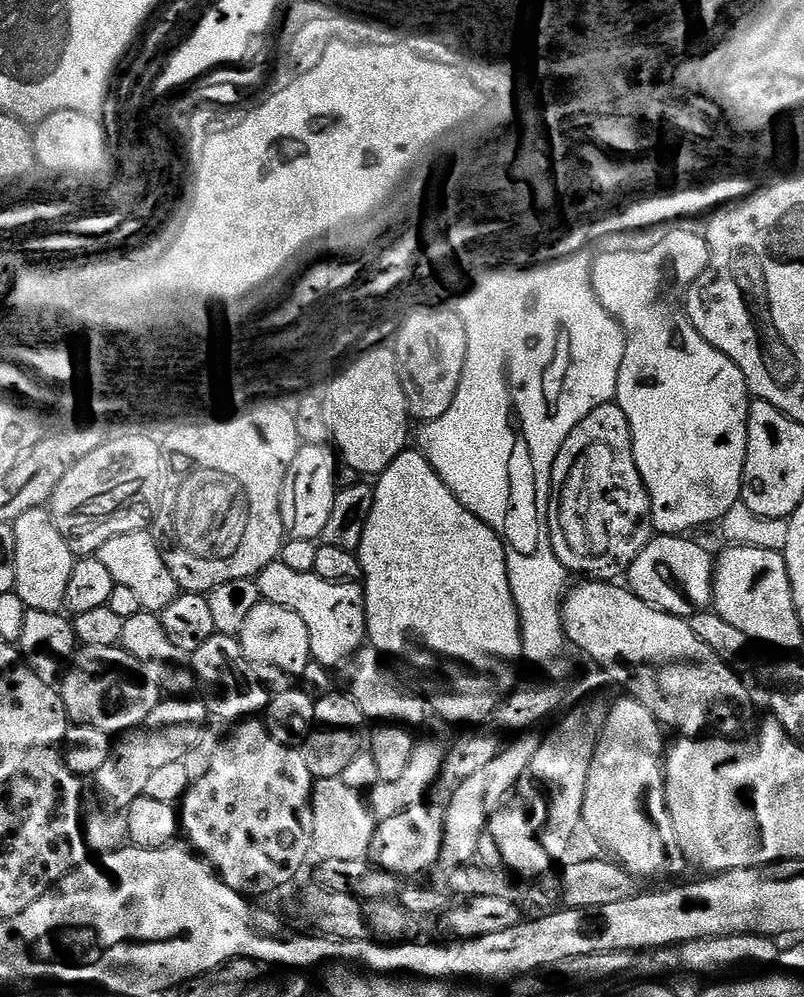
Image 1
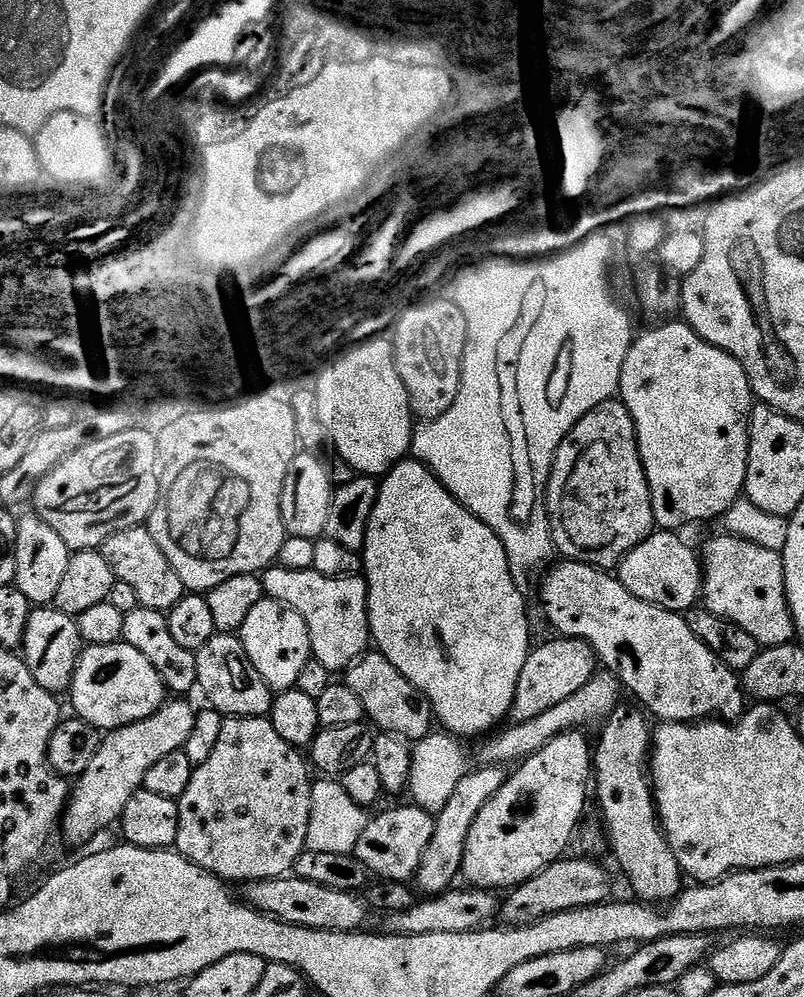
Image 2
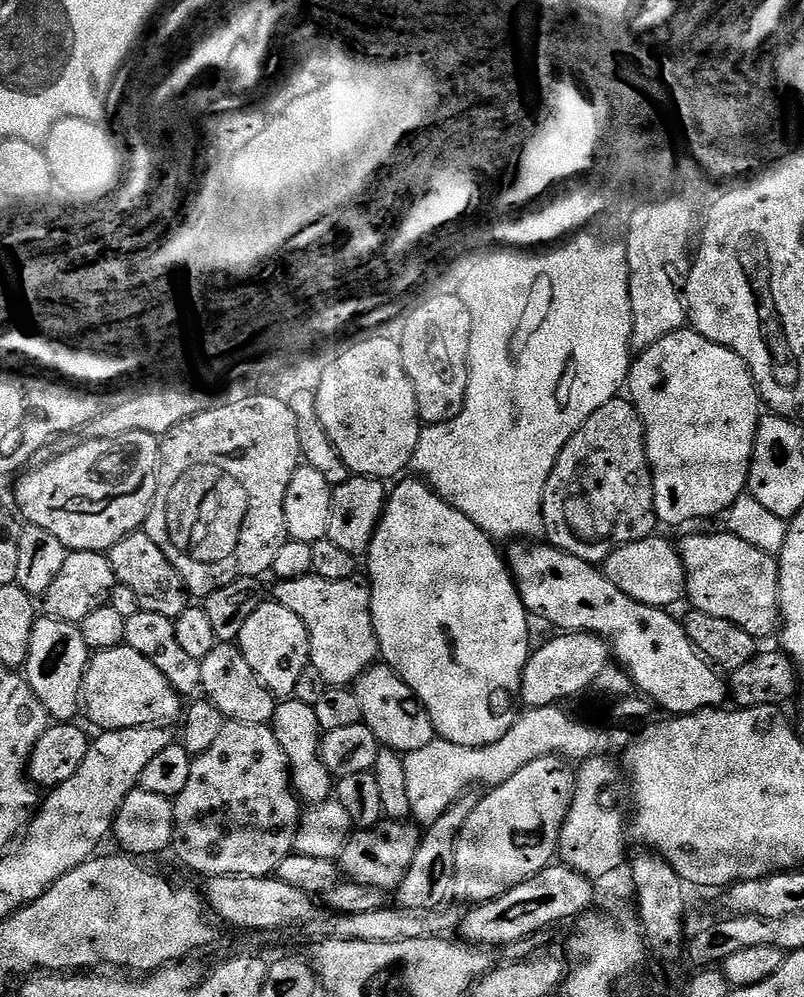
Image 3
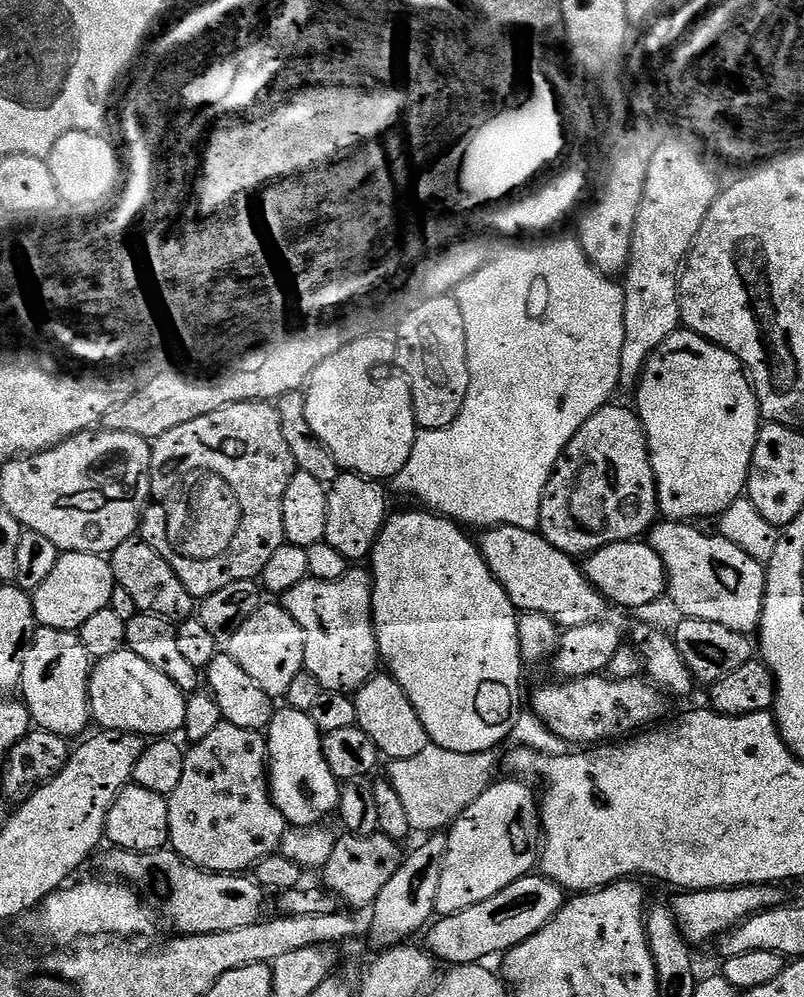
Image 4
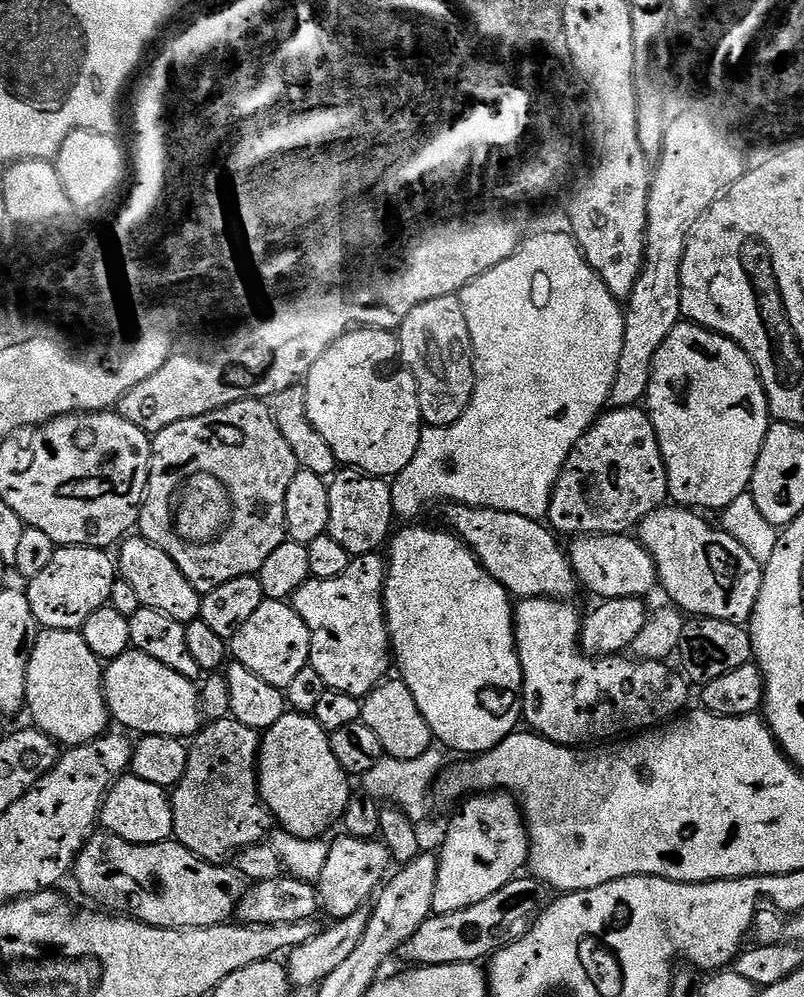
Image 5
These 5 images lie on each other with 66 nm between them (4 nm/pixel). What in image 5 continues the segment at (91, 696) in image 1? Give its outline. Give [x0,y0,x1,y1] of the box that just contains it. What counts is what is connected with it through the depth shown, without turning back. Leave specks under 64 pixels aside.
[104,650,202,738]

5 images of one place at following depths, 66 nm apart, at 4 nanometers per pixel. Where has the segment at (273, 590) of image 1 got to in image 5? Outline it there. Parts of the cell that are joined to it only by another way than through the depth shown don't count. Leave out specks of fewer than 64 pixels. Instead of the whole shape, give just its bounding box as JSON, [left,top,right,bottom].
[290,555,390,698]

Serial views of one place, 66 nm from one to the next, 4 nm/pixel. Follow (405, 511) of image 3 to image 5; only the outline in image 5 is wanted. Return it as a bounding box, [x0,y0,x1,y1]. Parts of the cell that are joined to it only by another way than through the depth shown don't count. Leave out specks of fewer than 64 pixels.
[384,526,524,754]

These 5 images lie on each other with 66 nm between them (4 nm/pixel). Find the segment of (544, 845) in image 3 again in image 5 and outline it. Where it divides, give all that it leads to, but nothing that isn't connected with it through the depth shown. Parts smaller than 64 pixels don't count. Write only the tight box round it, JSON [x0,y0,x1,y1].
[432,794,528,916]

